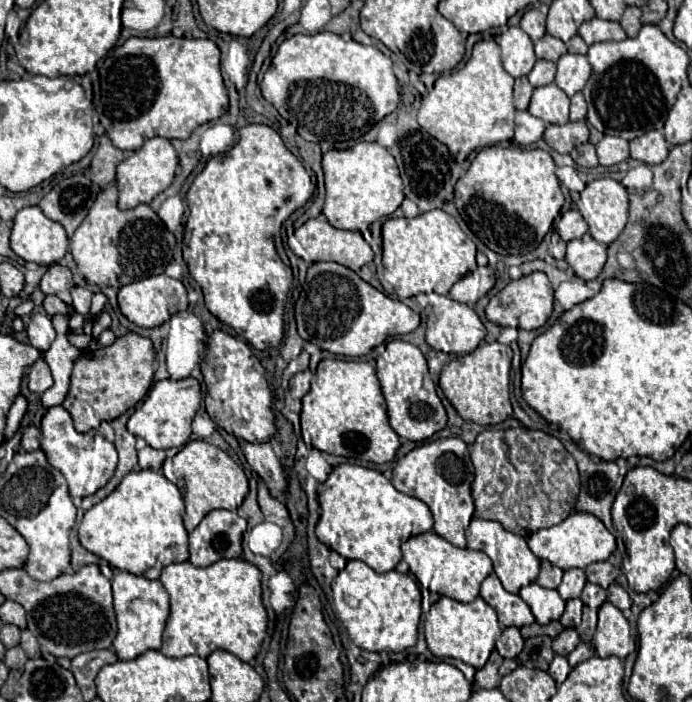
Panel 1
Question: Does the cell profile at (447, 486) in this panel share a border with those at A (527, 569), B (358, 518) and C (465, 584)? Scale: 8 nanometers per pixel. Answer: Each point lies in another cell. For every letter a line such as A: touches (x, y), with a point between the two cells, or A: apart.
A: touches (465, 530)
B: touches (415, 497)
C: touches (447, 540)

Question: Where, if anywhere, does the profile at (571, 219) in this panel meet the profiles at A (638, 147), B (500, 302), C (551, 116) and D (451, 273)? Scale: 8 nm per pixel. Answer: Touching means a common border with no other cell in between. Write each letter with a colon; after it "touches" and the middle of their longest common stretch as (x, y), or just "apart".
A: apart
B: apart
C: apart
D: apart

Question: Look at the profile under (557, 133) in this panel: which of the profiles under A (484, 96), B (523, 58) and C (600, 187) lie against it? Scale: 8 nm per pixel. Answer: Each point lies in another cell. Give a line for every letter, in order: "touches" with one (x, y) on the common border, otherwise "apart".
A: apart
B: apart
C: apart

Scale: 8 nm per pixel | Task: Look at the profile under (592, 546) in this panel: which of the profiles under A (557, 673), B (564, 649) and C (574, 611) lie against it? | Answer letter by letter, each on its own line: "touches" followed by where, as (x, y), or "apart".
A: apart
B: apart
C: apart

